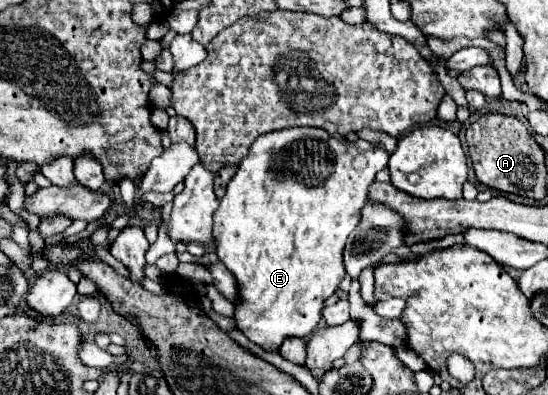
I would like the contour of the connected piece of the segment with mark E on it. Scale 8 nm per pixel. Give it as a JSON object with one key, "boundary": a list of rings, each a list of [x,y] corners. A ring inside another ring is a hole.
{"boundary":[[[301,126],[301,128],[285,128],[285,130],[277,130],[271,134],[263,134],[259,136],[253,146],[249,148],[249,154],[241,160],[237,174],[231,178],[231,182],[227,184],[227,192],[221,198],[219,208],[213,214],[215,220],[215,238],[217,238],[217,256],[219,260],[235,274],[237,282],[239,282],[239,304],[235,306],[235,324],[237,328],[255,344],[259,344],[265,350],[279,350],[281,342],[287,336],[299,336],[305,338],[309,334],[315,332],[317,324],[321,322],[321,310],[323,310],[323,300],[329,298],[335,288],[341,284],[343,276],[345,276],[345,266],[343,266],[343,248],[345,248],[345,240],[347,236],[355,230],[355,226],[361,220],[361,208],[367,200],[367,192],[371,182],[375,180],[375,174],[379,170],[383,170],[387,166],[389,154],[379,150],[379,148],[371,148],[361,152],[353,142],[345,140],[339,134],[329,134],[323,128],[311,128],[311,126]]]}

